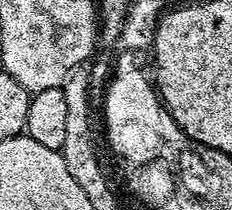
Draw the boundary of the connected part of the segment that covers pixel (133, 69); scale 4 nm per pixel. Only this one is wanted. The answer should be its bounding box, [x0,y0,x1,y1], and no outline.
[104,51,166,167]

